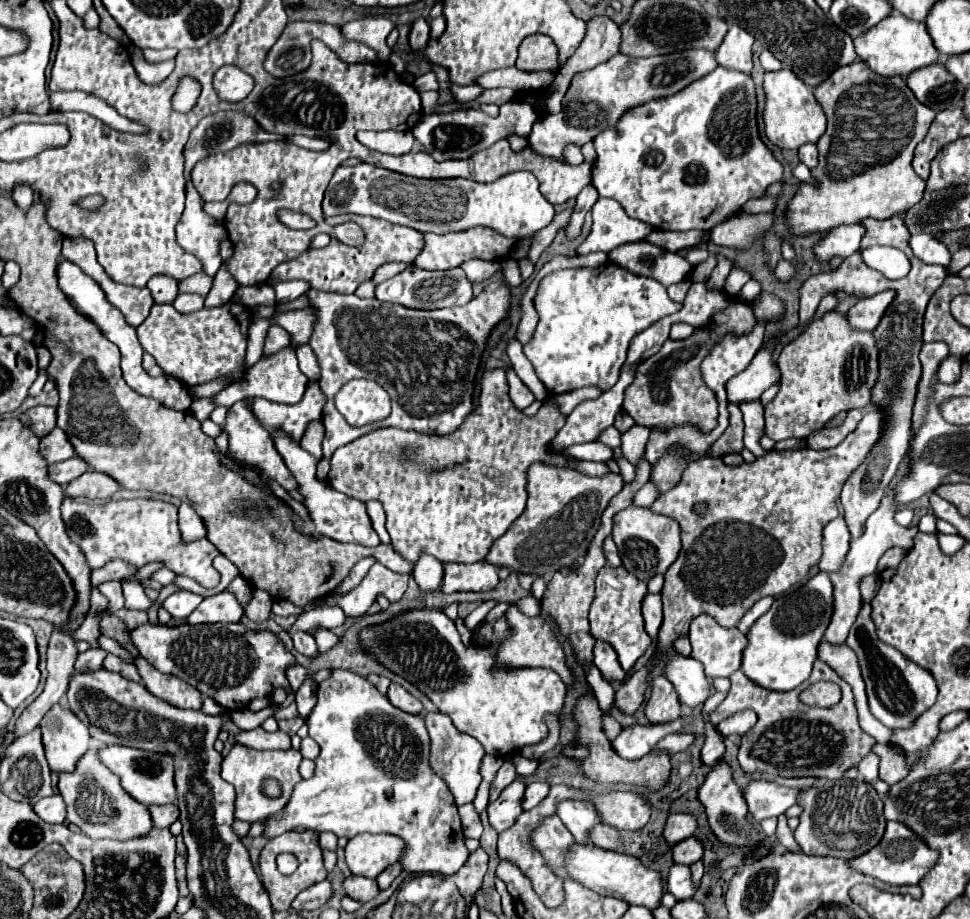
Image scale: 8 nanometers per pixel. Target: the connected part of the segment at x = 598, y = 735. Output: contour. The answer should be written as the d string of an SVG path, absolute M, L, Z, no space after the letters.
M594 698L578 700L576 710L574 710L574 718L576 718L578 726L580 726L576 738L586 742L588 748L590 748L590 756L586 760L580 760L580 764L582 764L582 768L584 768L588 778L598 780L604 786L610 786L610 784L616 784L616 782L624 782L624 784L644 784L644 786L648 786L652 790L658 790L660 786L666 784L666 780L670 776L670 754L664 752L664 750L656 750L656 752L646 754L640 760L624 760L622 756L618 756L614 752L610 740L604 734L602 712L600 712L600 708L598 708Z

